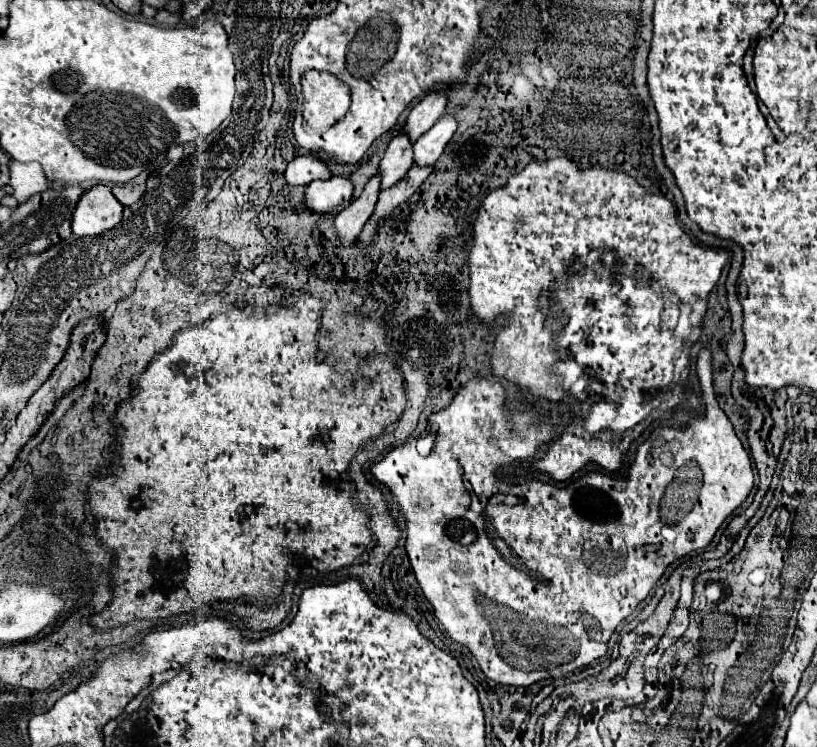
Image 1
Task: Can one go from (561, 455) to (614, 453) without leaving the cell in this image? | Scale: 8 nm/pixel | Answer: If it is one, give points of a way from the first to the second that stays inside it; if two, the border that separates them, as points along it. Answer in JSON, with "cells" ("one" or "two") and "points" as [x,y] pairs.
{"cells":"one","points":[[567,460]]}

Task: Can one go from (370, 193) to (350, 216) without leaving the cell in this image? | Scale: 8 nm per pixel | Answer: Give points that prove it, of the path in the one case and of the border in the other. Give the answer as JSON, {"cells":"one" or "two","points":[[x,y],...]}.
{"cells":"one","points":[[361,204]]}

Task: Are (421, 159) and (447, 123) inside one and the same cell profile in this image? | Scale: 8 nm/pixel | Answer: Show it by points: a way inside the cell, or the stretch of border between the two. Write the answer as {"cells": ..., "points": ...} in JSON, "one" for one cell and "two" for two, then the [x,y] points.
{"cells":"one","points":[[425,142]]}

